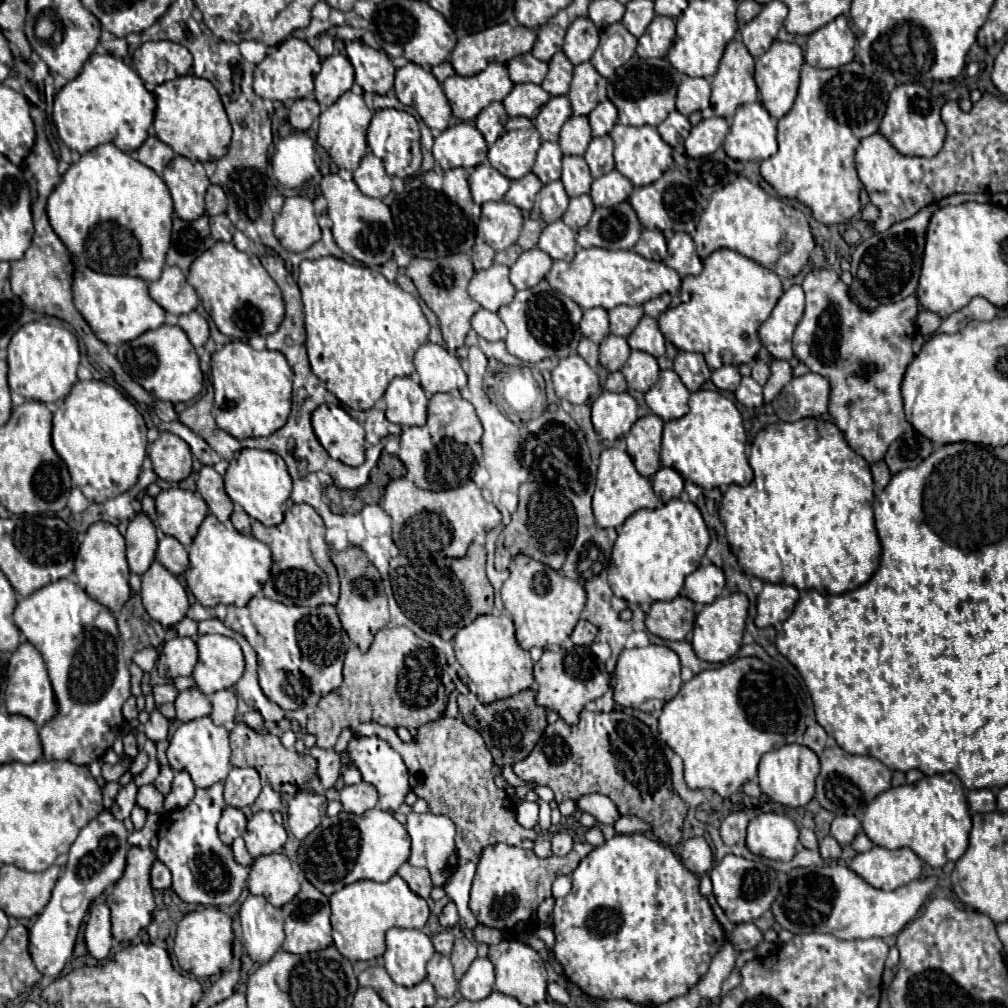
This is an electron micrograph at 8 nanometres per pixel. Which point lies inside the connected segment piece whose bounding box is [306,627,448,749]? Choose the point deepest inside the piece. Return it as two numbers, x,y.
396,682

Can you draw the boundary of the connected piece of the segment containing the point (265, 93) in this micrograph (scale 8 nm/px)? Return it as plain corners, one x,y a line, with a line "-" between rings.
290,37
282,41
272,53
264,57
262,63
254,69
254,93
262,99
302,99
314,91
314,77
320,71
320,57
318,53
302,39

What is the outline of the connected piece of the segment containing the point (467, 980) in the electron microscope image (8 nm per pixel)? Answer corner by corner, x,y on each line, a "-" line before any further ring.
476,959
464,977
458,981
458,989
464,999
480,1001
494,989
494,971
488,959

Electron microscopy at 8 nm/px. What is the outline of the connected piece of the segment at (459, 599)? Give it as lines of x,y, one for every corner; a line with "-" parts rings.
472,543
468,553
460,559
452,559
452,573
462,583
462,593
454,593
454,585
446,581
432,559
408,559
398,555
392,559
392,591
398,607
428,633
436,633
442,639
454,639
456,631
470,625
476,617
492,613
494,609
494,591
486,577
486,549
478,543

